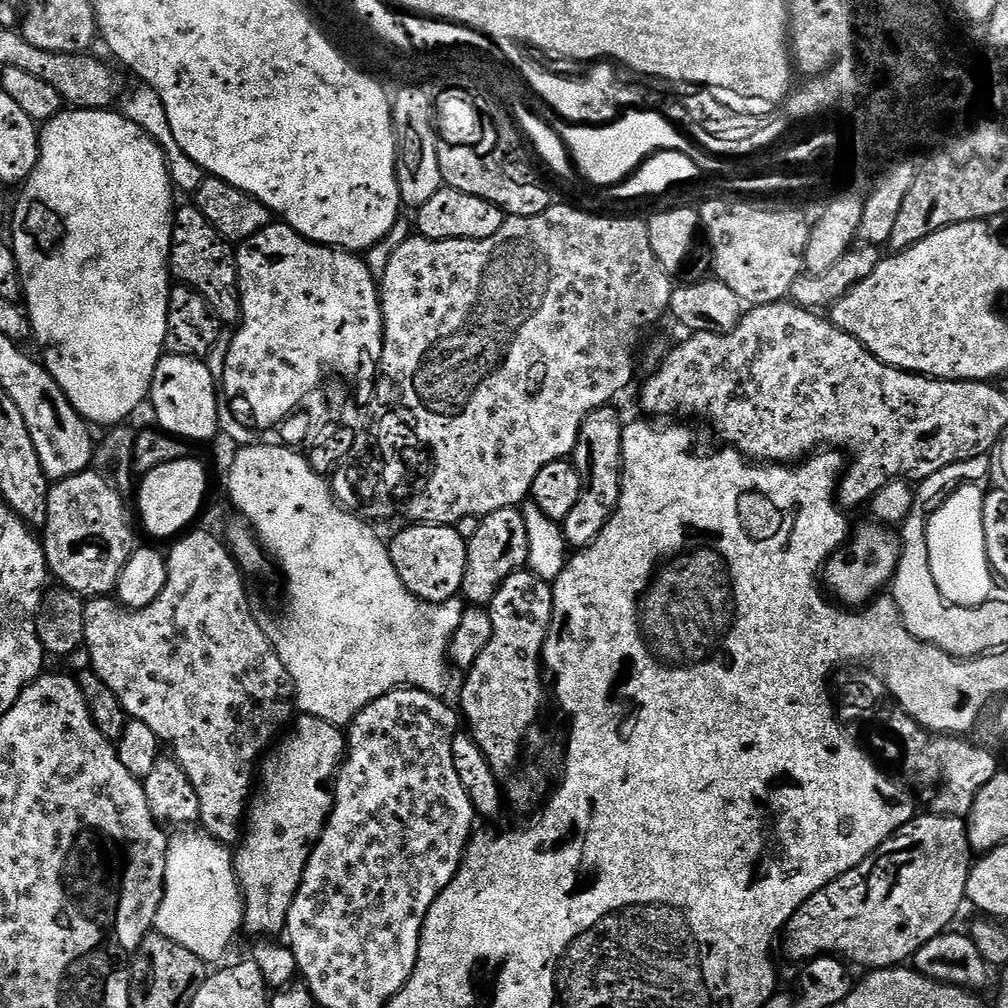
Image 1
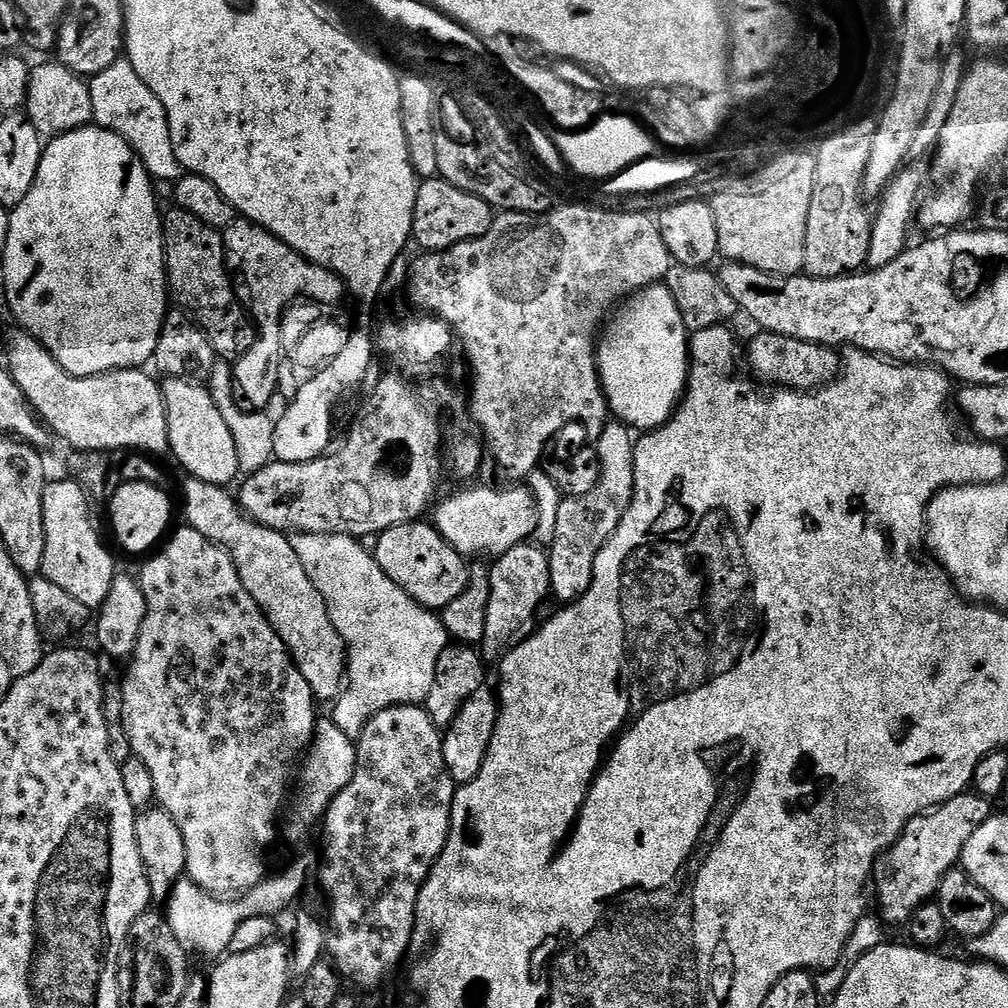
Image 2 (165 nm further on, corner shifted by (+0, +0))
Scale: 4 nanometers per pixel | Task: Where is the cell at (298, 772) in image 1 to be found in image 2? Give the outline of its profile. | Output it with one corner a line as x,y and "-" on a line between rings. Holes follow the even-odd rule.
322,716
316,721
315,734
309,744
306,757
298,770
298,792
291,797
287,809
288,821
283,821
282,836
288,840
304,840
312,827
319,825
323,817
328,815
328,807
334,798
350,784
357,768
357,750
353,737
339,730
331,717

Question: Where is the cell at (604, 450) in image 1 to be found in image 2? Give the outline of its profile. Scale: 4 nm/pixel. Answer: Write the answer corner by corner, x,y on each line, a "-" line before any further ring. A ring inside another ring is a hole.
609,422
602,434
595,437
594,447
600,459
598,486
585,496
569,496
558,506
557,529
550,545
550,592
560,602
571,602
581,596
592,581
596,556
614,534
618,522
626,514
634,494
634,450
636,440
633,429
623,422

